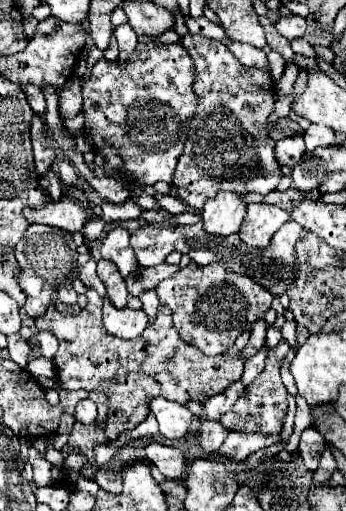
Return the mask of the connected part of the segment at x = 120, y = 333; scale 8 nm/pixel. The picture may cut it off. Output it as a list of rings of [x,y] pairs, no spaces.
[[[105,296],[103,300],[103,326],[109,334],[117,336],[117,338],[137,338],[145,326],[147,326],[149,318],[143,310],[131,310],[131,308],[115,308],[111,304],[111,300]]]

